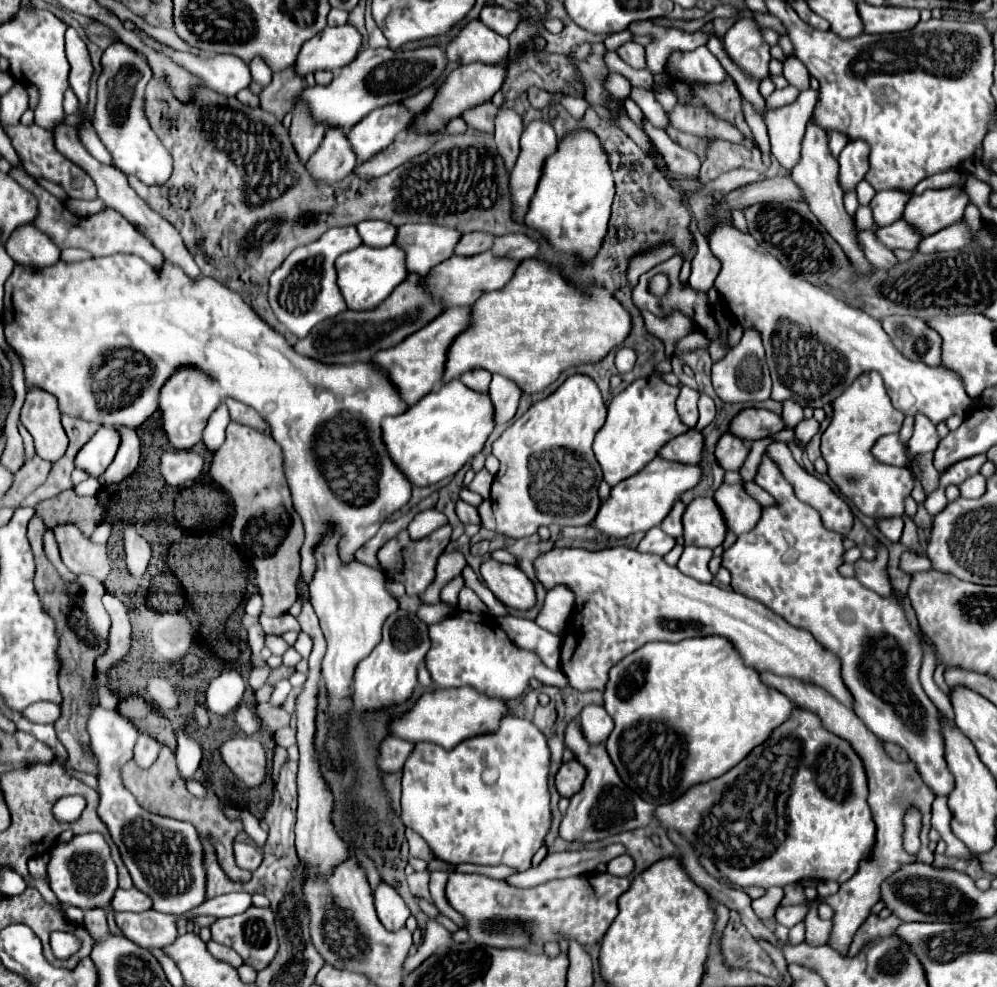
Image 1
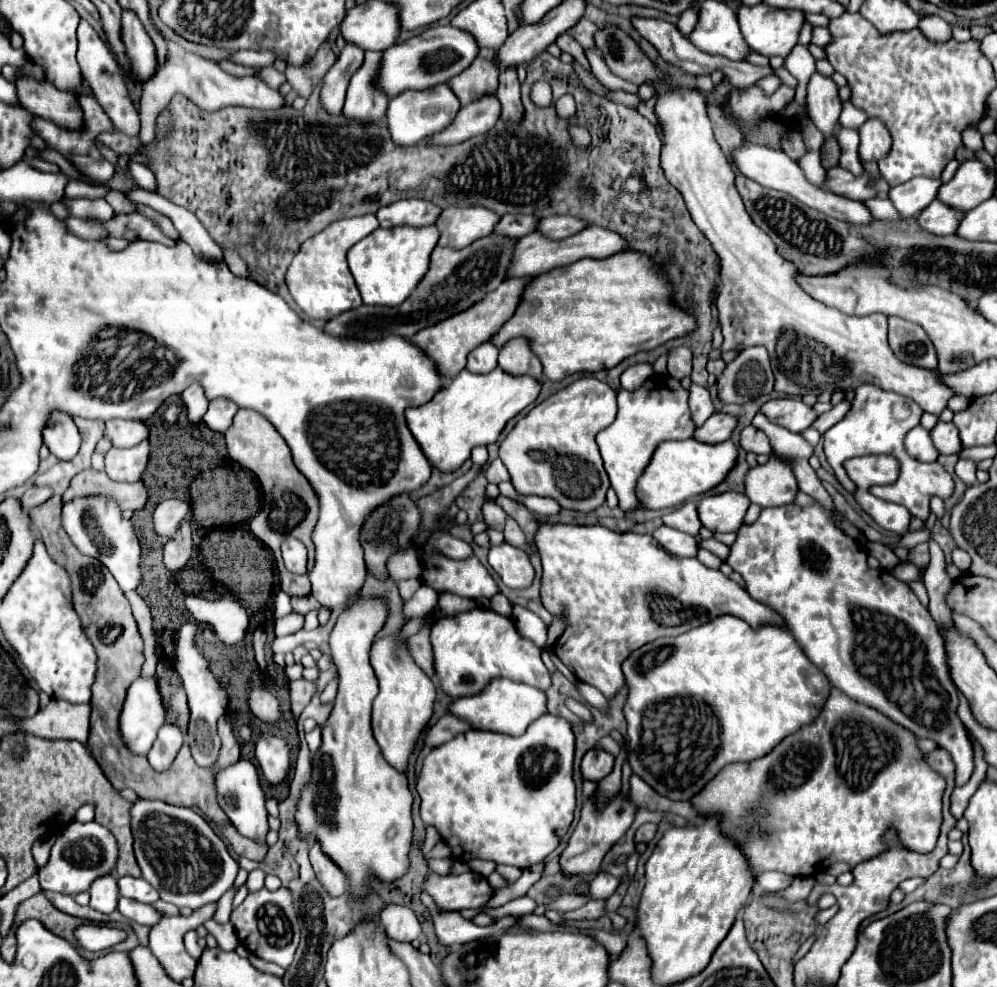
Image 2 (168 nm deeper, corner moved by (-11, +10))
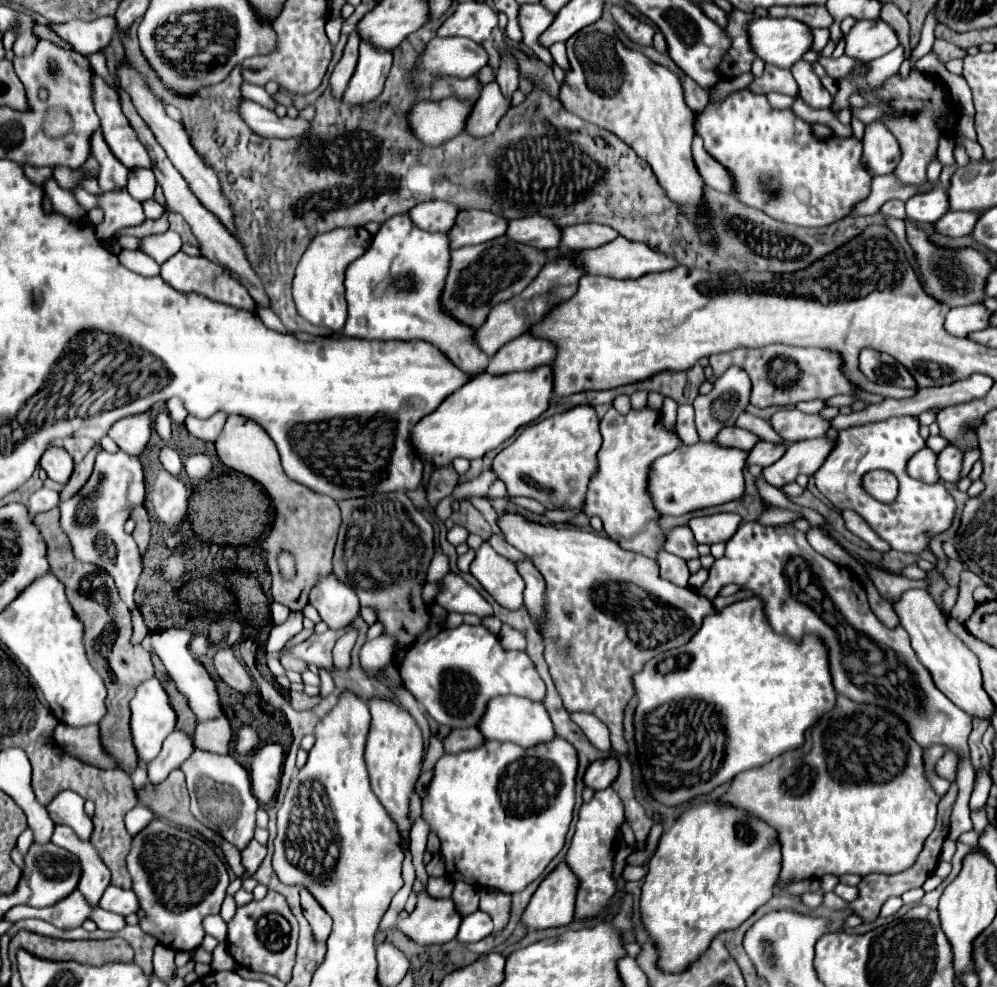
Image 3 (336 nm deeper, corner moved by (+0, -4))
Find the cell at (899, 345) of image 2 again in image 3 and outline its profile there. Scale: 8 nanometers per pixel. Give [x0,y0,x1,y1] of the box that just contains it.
[859,348,917,388]

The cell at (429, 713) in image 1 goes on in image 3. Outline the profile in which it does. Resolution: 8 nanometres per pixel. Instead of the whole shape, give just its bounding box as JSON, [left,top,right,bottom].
[479,696,555,748]

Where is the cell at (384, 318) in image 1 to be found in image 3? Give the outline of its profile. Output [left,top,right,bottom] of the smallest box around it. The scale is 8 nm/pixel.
[439,236,545,328]

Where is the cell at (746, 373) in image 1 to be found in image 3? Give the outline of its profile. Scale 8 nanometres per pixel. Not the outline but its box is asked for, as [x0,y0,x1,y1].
[693,366,751,442]

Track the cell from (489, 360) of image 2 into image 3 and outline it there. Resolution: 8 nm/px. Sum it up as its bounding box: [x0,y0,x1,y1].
[337,214,487,378]

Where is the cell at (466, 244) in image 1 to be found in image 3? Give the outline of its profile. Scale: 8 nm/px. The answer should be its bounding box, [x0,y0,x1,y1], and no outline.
[505,216,559,248]

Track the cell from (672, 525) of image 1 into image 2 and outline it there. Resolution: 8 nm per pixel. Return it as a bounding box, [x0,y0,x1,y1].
[662,502,702,536]

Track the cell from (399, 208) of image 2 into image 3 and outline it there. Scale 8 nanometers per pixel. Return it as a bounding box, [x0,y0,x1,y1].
[407,200,459,232]

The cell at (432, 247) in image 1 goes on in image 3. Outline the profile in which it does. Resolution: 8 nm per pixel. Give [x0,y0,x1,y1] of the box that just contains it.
[447,210,507,248]

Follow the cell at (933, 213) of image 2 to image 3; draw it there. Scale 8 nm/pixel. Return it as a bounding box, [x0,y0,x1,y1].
[933,212,981,238]

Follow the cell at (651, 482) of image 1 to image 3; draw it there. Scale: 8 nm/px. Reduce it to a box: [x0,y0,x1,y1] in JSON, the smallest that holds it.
[647,442,747,516]

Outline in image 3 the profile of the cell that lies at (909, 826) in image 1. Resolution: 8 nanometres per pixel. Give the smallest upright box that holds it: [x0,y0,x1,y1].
[719,696,939,882]

